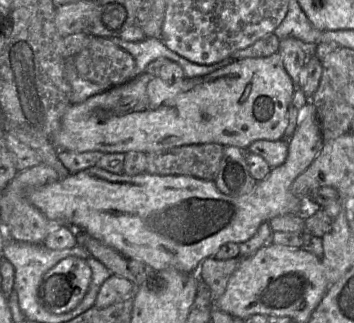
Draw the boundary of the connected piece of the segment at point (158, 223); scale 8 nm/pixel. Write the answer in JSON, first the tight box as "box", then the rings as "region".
{"box":[28,101,324,273],"region":[[[308,101],[302,112],[298,116],[298,124],[294,134],[287,139],[288,140],[288,154],[286,160],[279,166],[271,168],[269,174],[260,181],[257,181],[255,187],[249,192],[241,196],[229,196],[222,193],[213,180],[204,180],[188,175],[156,175],[148,173],[147,171],[137,175],[127,175],[125,173],[115,174],[106,171],[99,167],[90,167],[81,170],[77,173],[69,174],[64,179],[58,179],[57,181],[34,188],[29,191],[28,199],[32,205],[39,209],[48,219],[59,221],[69,227],[74,228],[78,232],[91,236],[102,243],[116,249],[123,255],[142,261],[157,272],[167,268],[173,268],[183,273],[197,272],[199,265],[203,260],[209,257],[214,257],[218,249],[227,242],[243,243],[252,238],[261,224],[269,222],[272,218],[285,214],[301,214],[310,215],[312,211],[318,206],[310,197],[299,198],[291,192],[291,185],[295,178],[305,171],[312,163],[314,158],[320,152],[324,145],[321,128],[318,122],[318,116],[314,104]]]}

